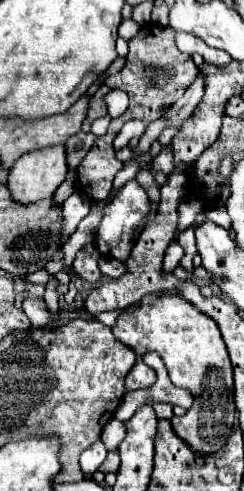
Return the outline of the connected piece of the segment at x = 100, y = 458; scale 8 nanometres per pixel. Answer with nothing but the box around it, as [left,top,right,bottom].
[81,441,107,475]

